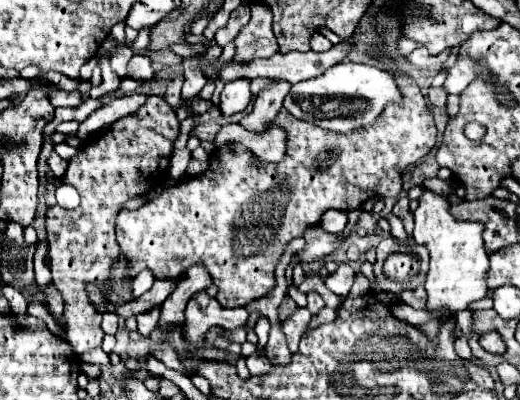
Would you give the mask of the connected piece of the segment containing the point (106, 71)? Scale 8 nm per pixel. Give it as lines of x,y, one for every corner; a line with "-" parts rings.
104,52
104,60
102,60
100,68
102,68
102,84
92,87
90,91
90,97
94,99
99,98
104,93
114,92
118,82
120,82
120,76
114,76
114,70
108,64
108,52

